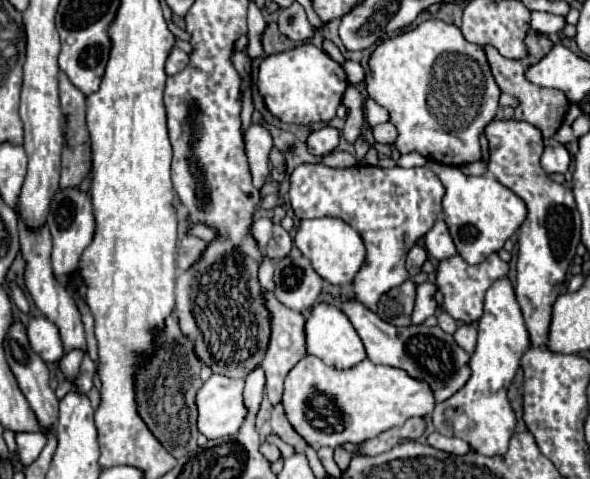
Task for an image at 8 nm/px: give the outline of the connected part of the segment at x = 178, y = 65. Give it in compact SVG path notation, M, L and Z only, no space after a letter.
M175 46L175 48L171 50L171 54L169 54L169 58L167 58L165 72L167 72L169 76L173 76L173 74L181 72L187 64L189 64L189 54L185 54L183 50L179 50L179 48Z

